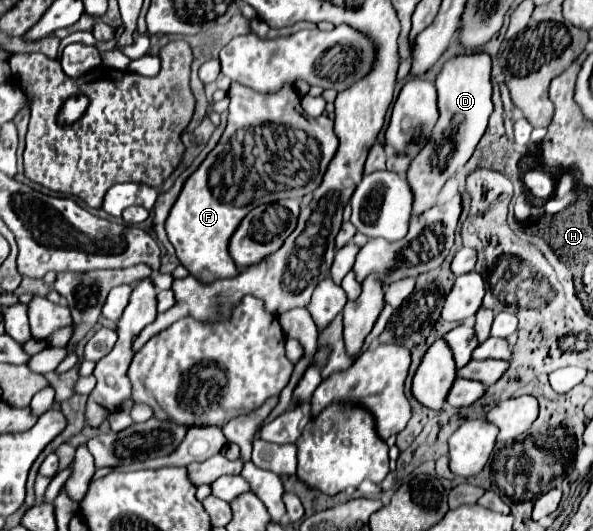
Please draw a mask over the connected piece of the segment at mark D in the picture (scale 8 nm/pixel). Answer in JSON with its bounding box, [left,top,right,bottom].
[407,52,493,214]

